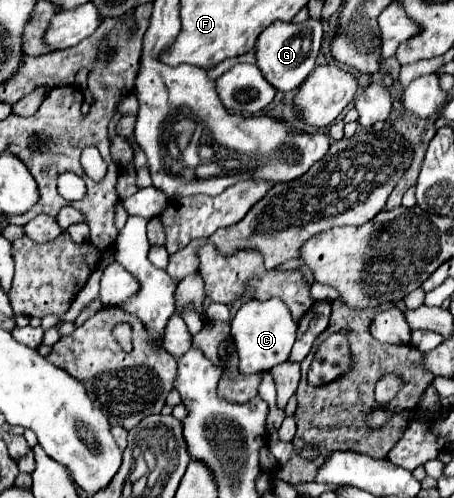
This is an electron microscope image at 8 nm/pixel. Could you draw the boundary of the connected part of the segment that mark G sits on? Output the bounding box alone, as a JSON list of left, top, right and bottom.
[257,19,323,91]

